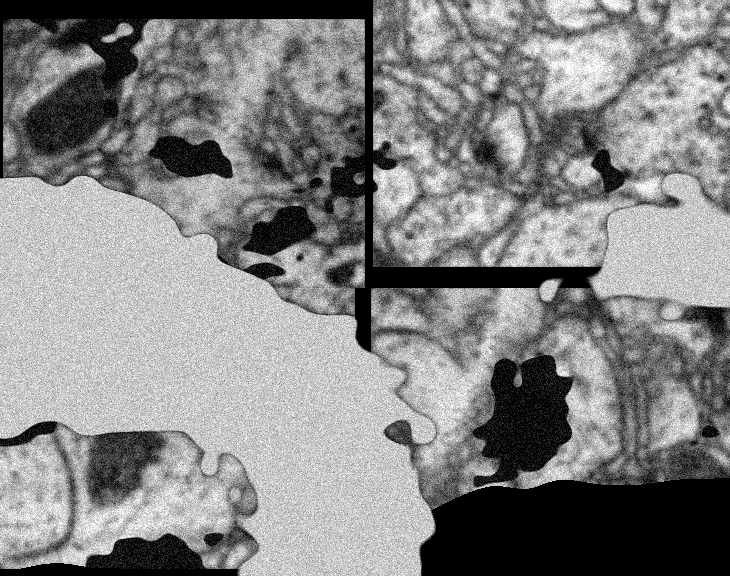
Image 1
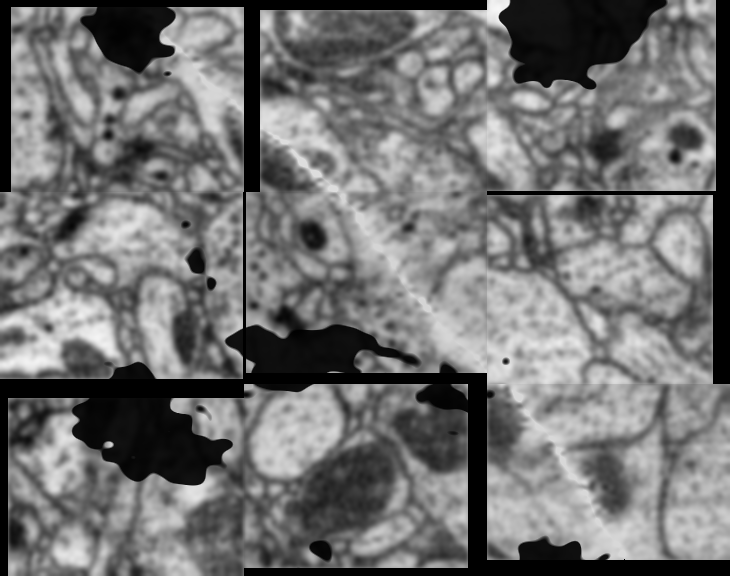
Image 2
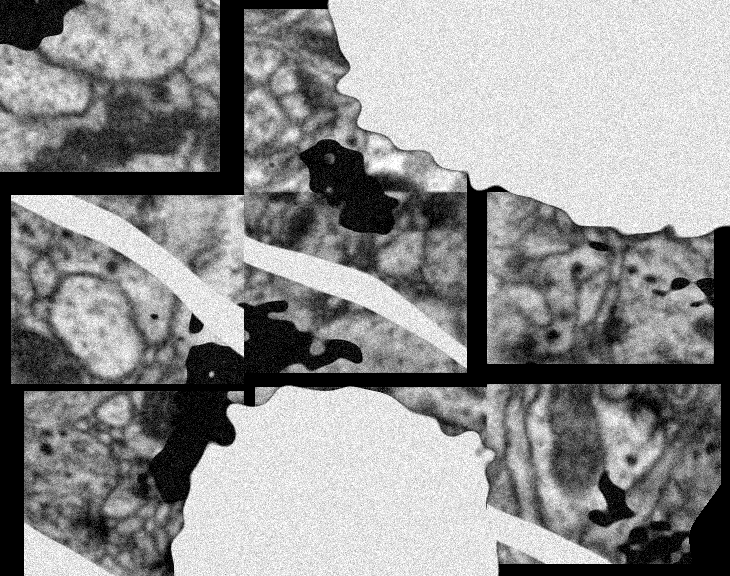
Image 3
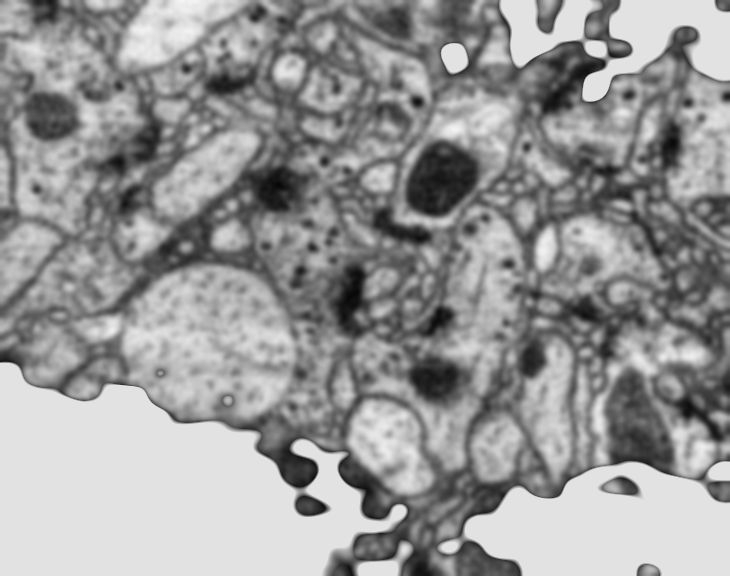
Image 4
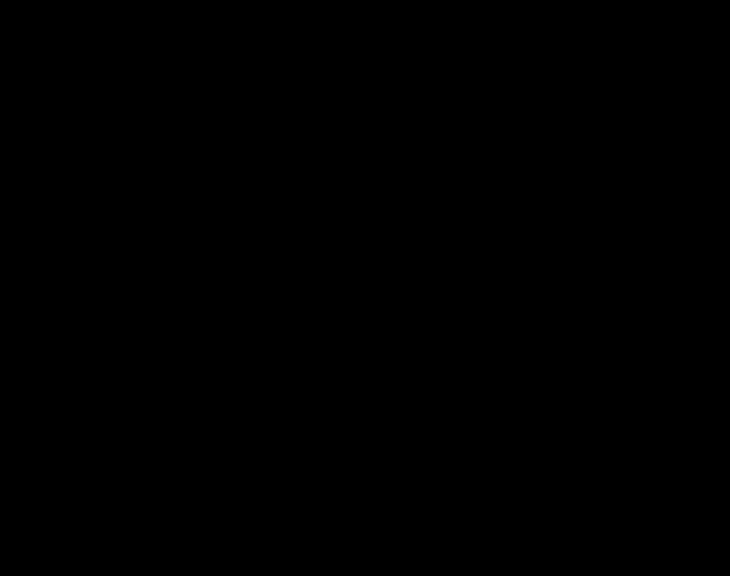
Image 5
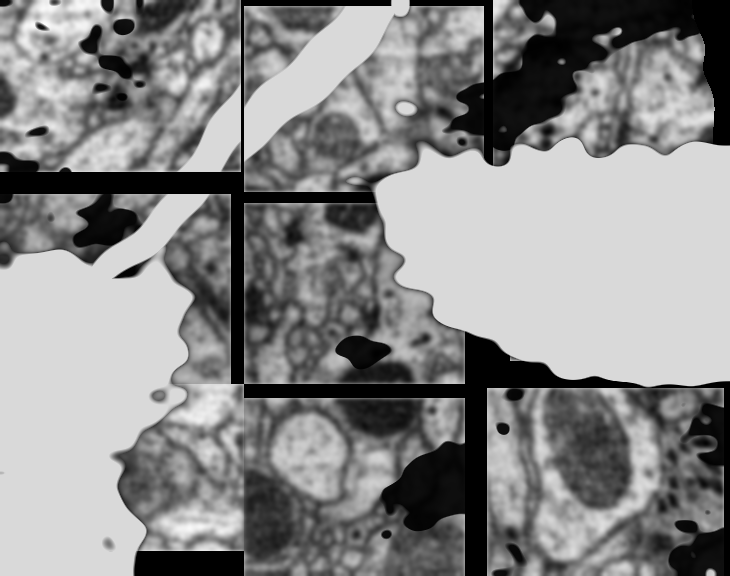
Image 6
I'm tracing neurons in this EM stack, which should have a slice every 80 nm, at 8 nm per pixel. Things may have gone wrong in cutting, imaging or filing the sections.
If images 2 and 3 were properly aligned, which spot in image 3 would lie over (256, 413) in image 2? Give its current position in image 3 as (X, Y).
(144, 309)

